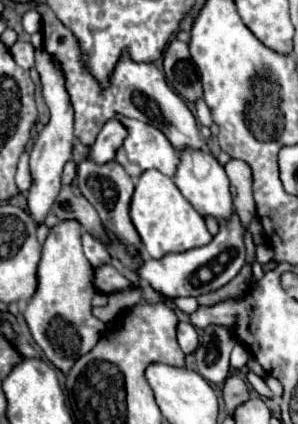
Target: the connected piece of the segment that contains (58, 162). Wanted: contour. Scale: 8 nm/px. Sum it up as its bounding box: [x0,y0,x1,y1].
[28,51,74,225]

